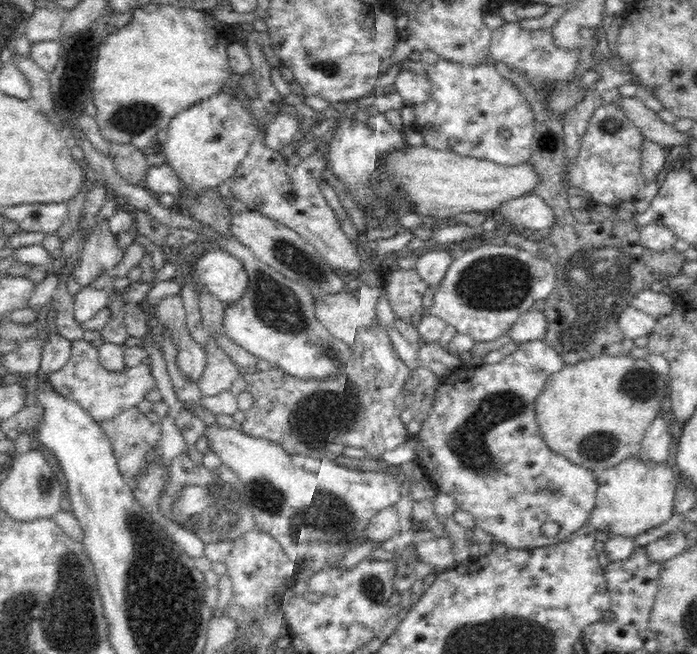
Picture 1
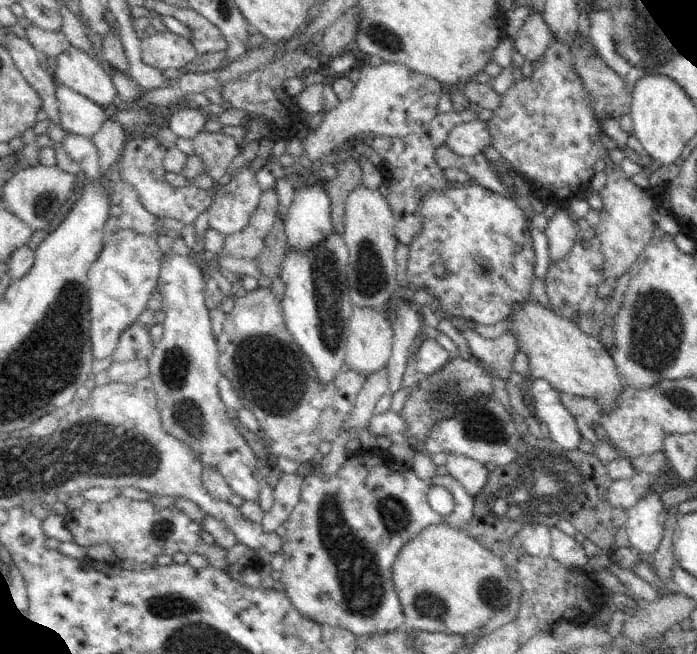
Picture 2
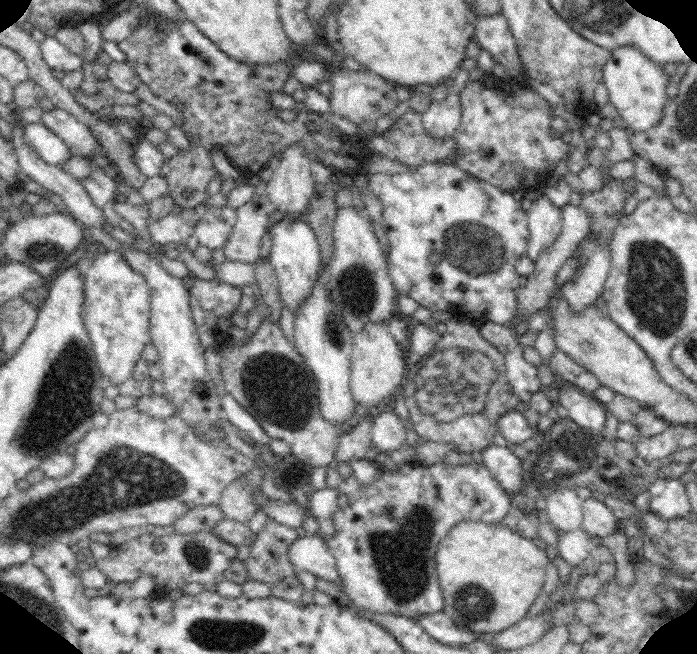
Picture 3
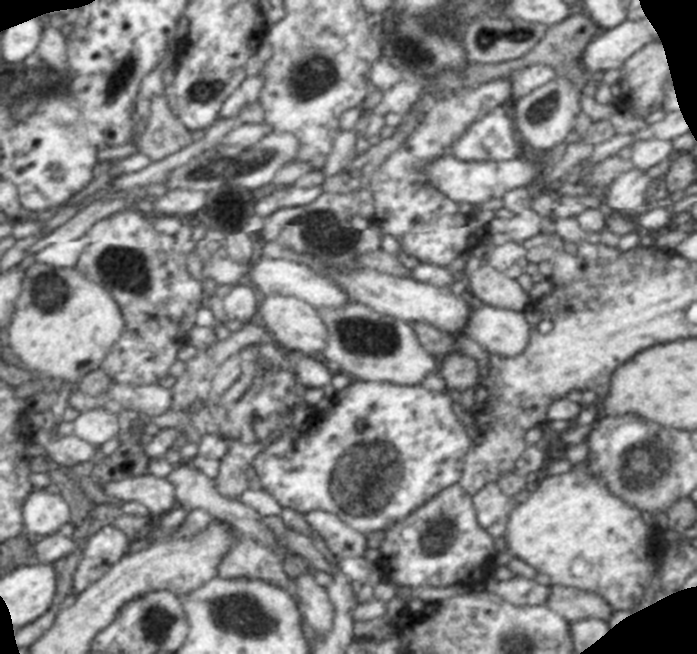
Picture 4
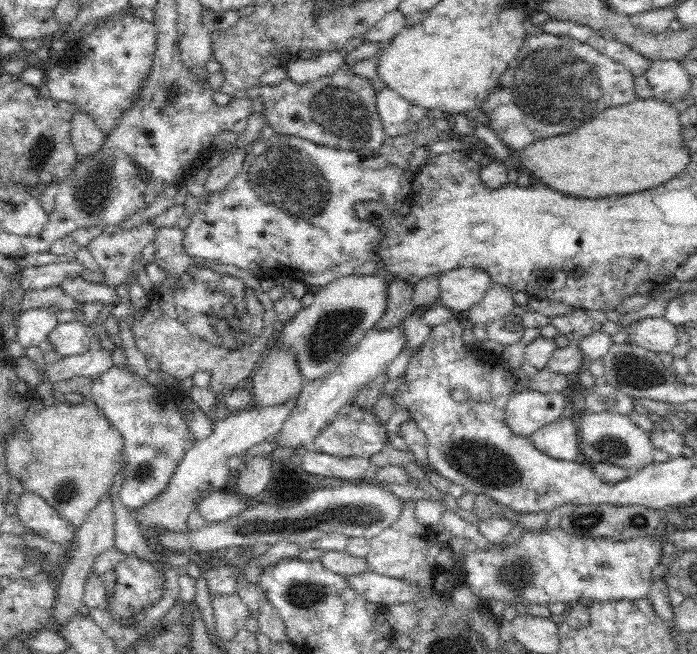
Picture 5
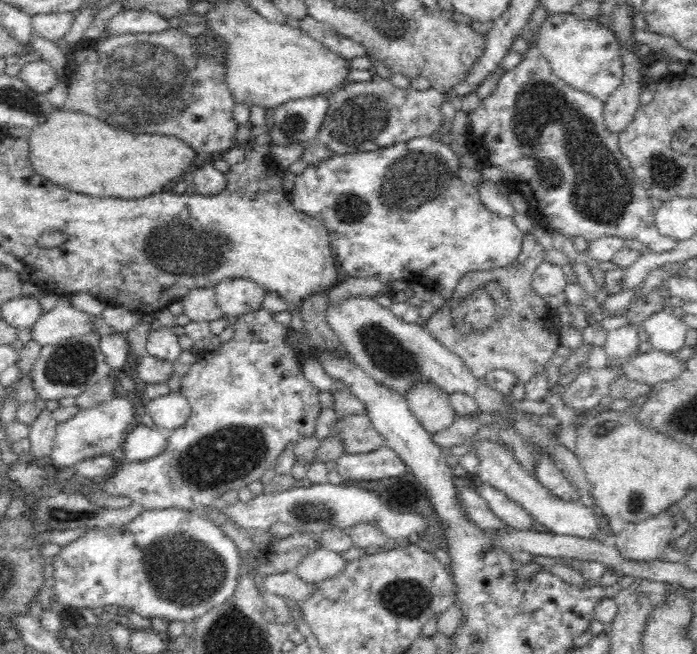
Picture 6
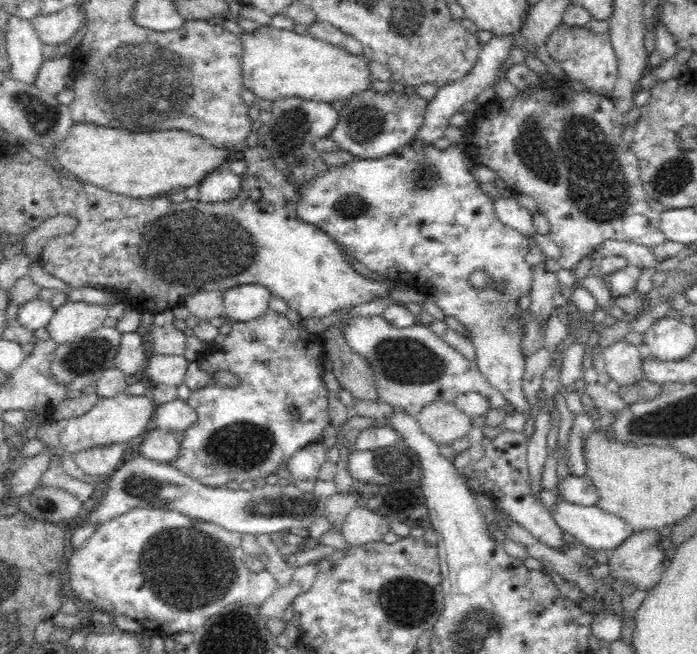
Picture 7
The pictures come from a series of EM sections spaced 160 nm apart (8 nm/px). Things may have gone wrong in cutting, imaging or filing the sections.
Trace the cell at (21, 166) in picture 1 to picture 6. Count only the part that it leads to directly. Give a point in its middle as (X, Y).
(75, 151)

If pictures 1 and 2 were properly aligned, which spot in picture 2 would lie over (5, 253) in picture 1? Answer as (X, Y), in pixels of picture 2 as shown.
(179, 18)

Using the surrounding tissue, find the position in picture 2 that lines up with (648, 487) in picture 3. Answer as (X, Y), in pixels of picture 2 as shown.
(620, 530)

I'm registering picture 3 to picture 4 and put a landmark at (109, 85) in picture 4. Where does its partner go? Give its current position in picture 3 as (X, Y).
(244, 644)

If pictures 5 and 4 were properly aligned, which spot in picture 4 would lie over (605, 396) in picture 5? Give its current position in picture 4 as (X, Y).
(549, 166)

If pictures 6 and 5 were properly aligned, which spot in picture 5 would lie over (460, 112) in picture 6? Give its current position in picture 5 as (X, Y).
(236, 112)

